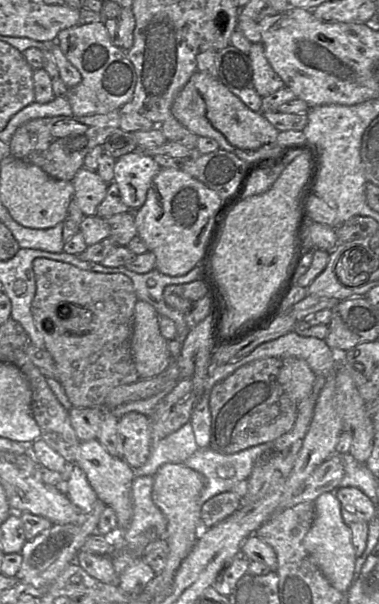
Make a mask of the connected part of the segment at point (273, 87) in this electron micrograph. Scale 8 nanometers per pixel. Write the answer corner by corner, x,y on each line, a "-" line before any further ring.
261,43
252,44
248,55
253,69
253,85
260,97
267,97
285,87
284,82
265,57
265,50

